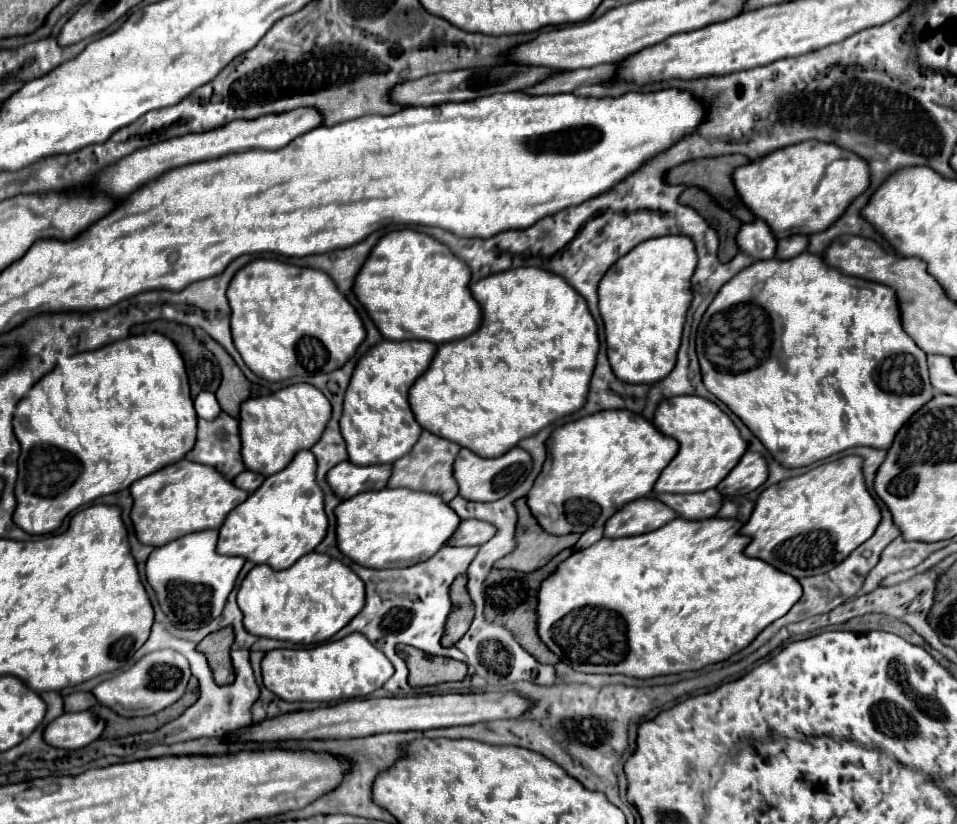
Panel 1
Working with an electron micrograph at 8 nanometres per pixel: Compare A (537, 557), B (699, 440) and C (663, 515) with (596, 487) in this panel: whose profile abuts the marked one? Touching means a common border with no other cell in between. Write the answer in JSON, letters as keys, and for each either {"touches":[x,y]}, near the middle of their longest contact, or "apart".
{"A":{"touches":[542,526]},"B":{"touches":[674,455]},"C":{"touches":[623,506]}}

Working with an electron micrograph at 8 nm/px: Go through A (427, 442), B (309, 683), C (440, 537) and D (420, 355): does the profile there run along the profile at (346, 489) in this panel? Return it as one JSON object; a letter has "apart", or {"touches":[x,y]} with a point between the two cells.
{"A":{"touches":[390,475]},"B":"apart","C":{"touches":[365,491]},"D":{"touches":[369,464]}}

